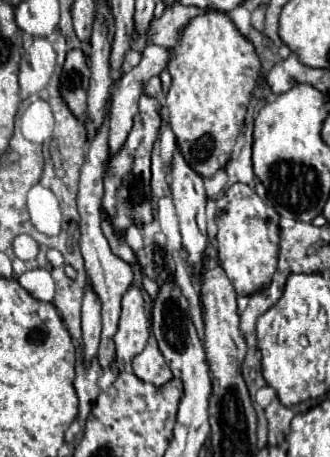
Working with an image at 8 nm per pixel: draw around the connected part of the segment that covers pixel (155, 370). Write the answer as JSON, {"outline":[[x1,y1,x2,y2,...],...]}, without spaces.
{"outline":[[153,336,149,338,144,351,132,359,132,371,138,379,154,385,164,385,172,379,172,371,166,365]]}

